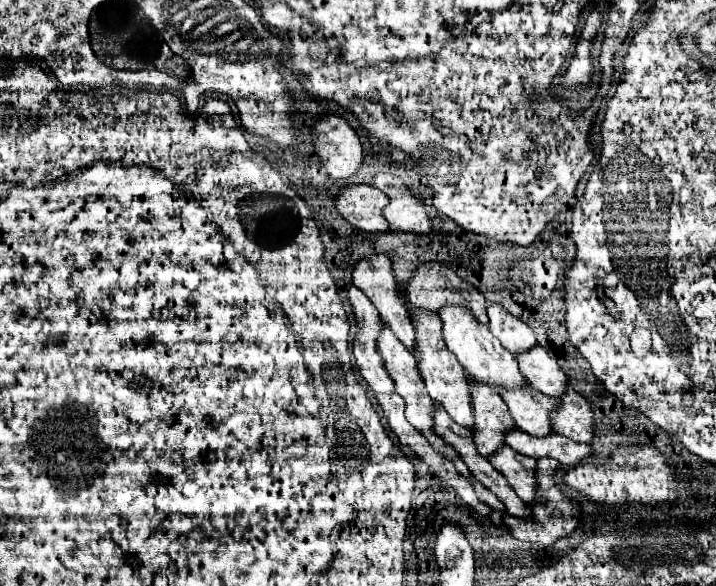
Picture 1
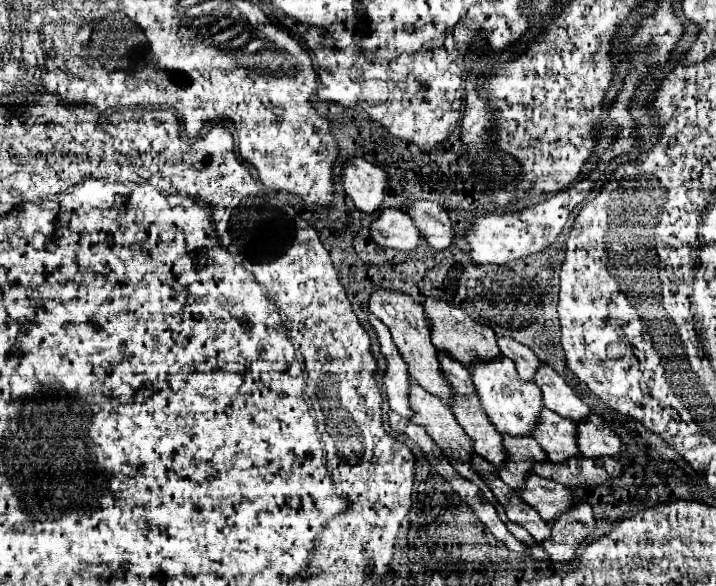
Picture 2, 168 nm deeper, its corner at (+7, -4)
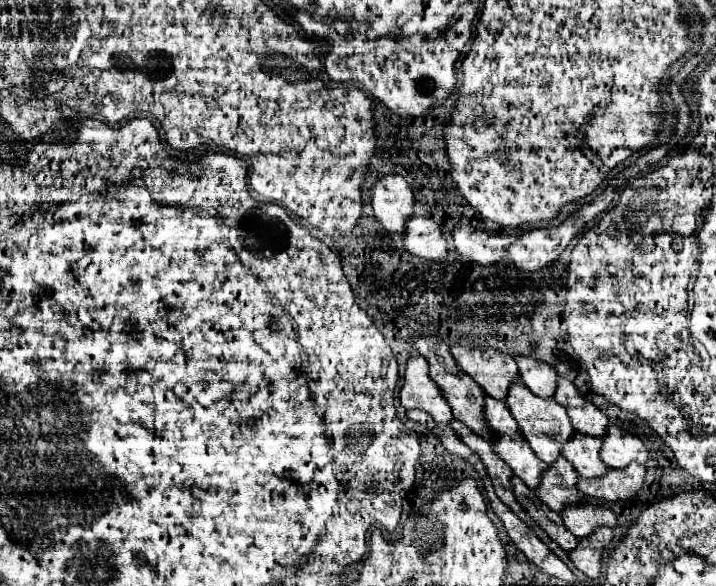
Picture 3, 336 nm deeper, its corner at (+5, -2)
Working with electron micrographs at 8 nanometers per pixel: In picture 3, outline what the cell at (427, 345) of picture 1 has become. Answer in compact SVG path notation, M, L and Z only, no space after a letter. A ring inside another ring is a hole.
M486 396L486 422L494 426L498 442L494 442L496 454L514 470L514 474L528 484L530 490L536 490L542 482L544 472L550 464L542 462L532 450L526 438L522 438L518 424L504 402L498 402Z

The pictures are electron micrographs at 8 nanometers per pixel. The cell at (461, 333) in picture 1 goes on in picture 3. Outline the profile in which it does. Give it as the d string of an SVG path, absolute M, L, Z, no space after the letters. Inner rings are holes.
M516 384L510 388L508 398L506 398L506 406L512 412L512 416L516 418L520 432L524 434L524 438L528 440L532 450L538 454L538 458L548 462L548 464L554 464L562 452L562 446L574 436L574 428L570 424L566 408L562 404L558 404L556 400L544 400L544 398L534 396L522 384Z

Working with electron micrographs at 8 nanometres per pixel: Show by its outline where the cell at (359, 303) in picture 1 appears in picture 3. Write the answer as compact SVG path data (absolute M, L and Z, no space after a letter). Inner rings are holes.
M412 356L408 360L400 402L408 410L418 408L418 410L430 412L440 426L448 426L454 420L452 408L442 396L442 390L438 388L438 384L430 378L428 362L422 356Z

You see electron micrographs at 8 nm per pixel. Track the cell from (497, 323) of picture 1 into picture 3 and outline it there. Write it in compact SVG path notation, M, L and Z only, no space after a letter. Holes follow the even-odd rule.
M518 356L518 370L522 376L524 386L528 386L530 392L534 392L540 398L554 398L554 392L558 388L558 372L540 360Z

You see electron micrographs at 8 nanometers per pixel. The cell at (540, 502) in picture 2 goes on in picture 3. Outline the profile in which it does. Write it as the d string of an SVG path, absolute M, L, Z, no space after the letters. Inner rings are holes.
M590 502L568 506L560 516L564 518L566 528L578 538L588 538L596 528L602 528L602 526L608 526L608 528L618 526L616 514L612 510L606 510Z

